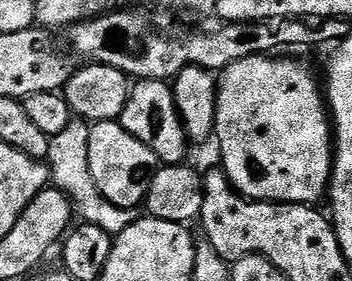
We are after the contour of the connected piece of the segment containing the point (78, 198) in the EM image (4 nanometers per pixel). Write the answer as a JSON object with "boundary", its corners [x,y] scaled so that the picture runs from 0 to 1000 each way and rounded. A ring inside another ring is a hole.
{"boundary":[[[207,431],[176,459],[176,473],[145,484],[148,512],[136,534],[134,584],[142,598],[145,662],[179,680],[210,726],[213,762],[227,794],[278,801],[307,836],[344,836],[392,772],[384,747],[358,737],[327,737],[267,658],[267,630],[256,630],[256,473],[253,441],[239,431]]]}

